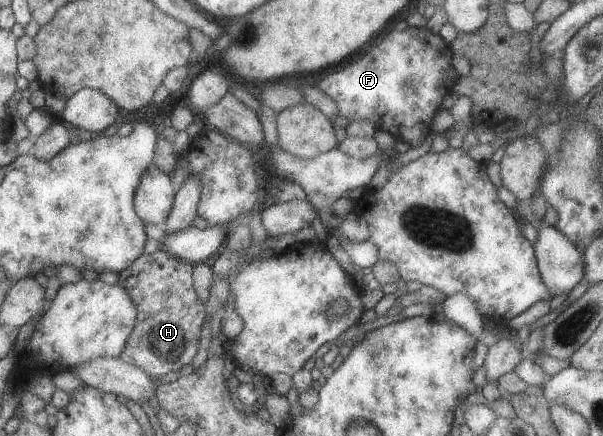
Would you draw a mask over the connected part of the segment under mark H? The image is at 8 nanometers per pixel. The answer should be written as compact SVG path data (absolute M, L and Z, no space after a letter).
M159 247L153 253L141 253L118 274L117 285L129 295L137 311L137 320L119 358L139 367L156 381L191 364L199 348L201 323L206 318L204 304L193 290L192 267Z

